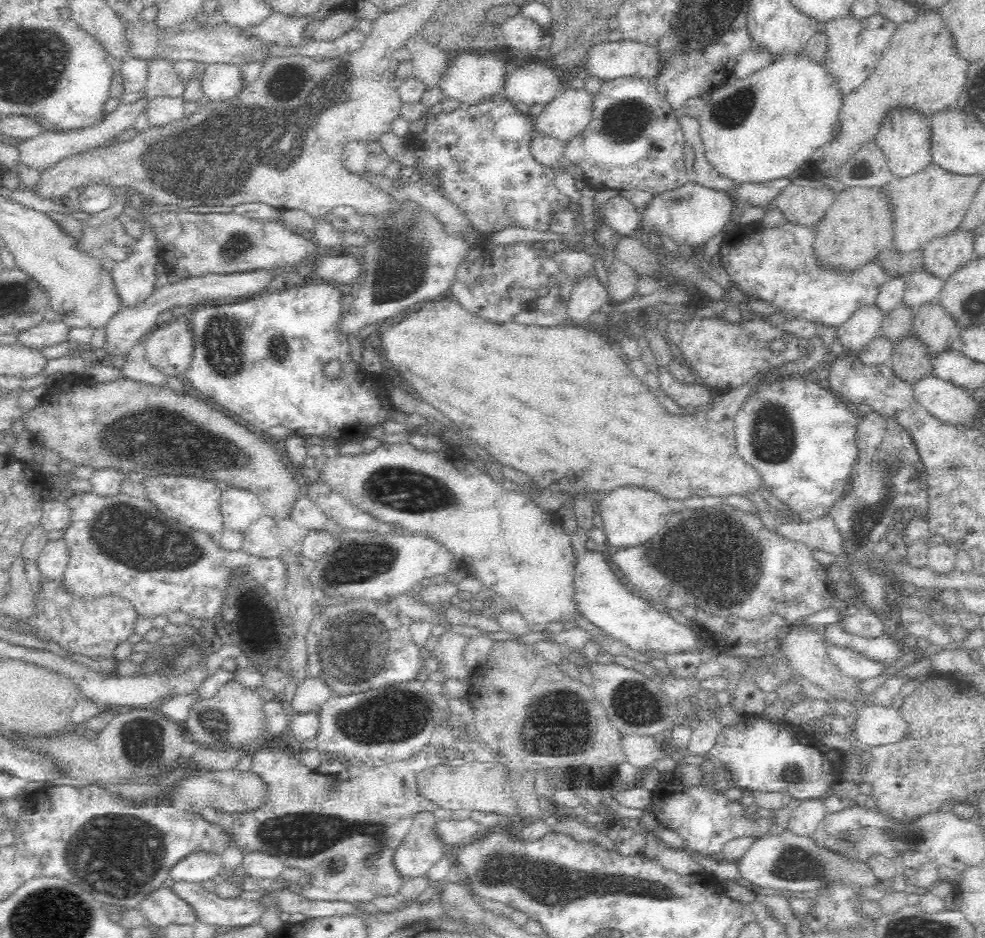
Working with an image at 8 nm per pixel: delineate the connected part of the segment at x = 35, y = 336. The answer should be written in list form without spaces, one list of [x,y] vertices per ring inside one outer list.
[[[56,319],[54,321],[45,321],[38,326],[33,326],[18,333],[18,342],[42,350],[46,346],[56,346],[60,342],[69,342],[68,332],[70,326],[64,321]]]

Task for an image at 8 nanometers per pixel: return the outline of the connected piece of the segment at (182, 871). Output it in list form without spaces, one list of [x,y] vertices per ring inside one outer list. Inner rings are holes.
[[[194,853],[172,868],[171,877],[175,881],[202,883],[204,880],[215,879],[221,874],[221,866],[221,857],[218,855]]]

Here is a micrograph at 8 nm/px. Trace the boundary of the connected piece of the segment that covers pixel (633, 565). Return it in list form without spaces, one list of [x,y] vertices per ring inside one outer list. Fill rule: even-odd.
[[[725,503],[716,504],[711,507],[702,506],[696,510],[675,506],[674,510],[665,517],[664,526],[662,526],[650,540],[640,545],[620,547],[611,550],[612,556],[608,556],[608,558],[612,558],[612,562],[614,562],[612,566],[614,566],[619,577],[624,582],[626,582],[624,578],[628,578],[628,582],[626,582],[627,585],[632,582],[634,582],[634,584],[640,582],[640,584],[644,586],[646,580],[654,580],[654,584],[656,584],[656,578],[660,578],[660,582],[658,582],[658,592],[660,592],[660,596],[658,596],[658,598],[662,598],[662,592],[664,592],[664,596],[666,596],[666,590],[668,590],[668,586],[672,584],[668,578],[672,578],[672,580],[676,580],[676,582],[680,584],[680,588],[682,588],[682,590],[674,590],[674,592],[678,592],[678,598],[680,598],[682,602],[692,600],[696,606],[702,608],[702,611],[706,611],[706,613],[709,614],[736,615],[746,620],[758,619],[767,615],[777,615],[784,618],[791,625],[800,625],[803,624],[808,617],[811,617],[812,614],[816,614],[820,610],[832,607],[835,604],[834,583],[826,578],[826,567],[820,564],[818,560],[814,559],[812,550],[809,547],[804,543],[790,540],[776,530],[771,531],[767,529],[760,521],[760,517],[756,514],[750,514],[742,509]]]

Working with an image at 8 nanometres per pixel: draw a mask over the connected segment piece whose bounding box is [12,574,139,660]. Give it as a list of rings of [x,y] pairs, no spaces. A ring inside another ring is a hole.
[[[63,574],[60,576],[40,576],[38,590],[34,592],[34,612],[30,618],[18,618],[18,628],[24,628],[23,633],[12,630],[13,634],[30,634],[39,641],[45,642],[50,650],[66,651],[75,657],[86,656],[94,660],[112,659],[118,644],[128,641],[134,634],[138,610],[131,600],[124,595],[80,595],[80,592],[70,590],[72,584]]]

